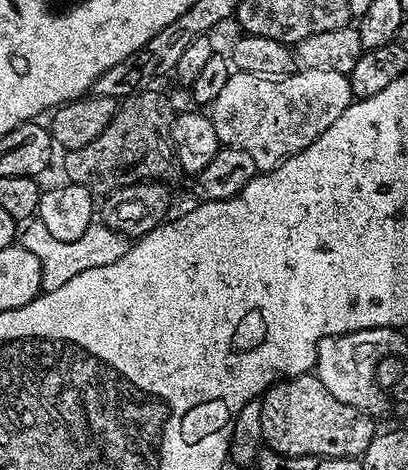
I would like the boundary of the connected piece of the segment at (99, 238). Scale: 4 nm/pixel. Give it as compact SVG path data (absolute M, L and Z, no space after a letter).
M37 218L32 219L24 228L27 229L24 232L22 229L21 247L29 250L29 254L33 254L37 262L41 262L43 292L52 292L65 286L65 282L69 282L69 278L77 278L81 270L93 270L97 266L109 266L109 262L117 262L117 258L121 258L121 254L125 254L129 247L128 237L113 231L102 222L92 223L91 228L73 242L61 242L53 238L53 234L49 234L49 230L45 230L45 226Z

